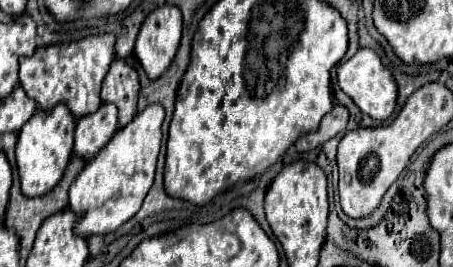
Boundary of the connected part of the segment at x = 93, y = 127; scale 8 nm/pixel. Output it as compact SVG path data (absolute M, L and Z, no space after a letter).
M103 103L95 113L81 117L75 129L73 153L91 159L117 131L117 109L111 103Z

